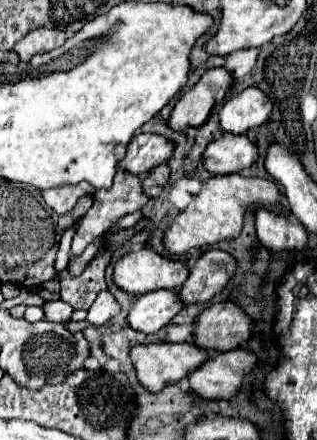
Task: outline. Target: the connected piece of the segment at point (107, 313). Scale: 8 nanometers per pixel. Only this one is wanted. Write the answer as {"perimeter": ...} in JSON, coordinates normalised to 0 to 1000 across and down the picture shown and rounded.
{"perimeter":[[[322,661],[278,702],[271,730],[284,730],[290,739],[328,739],[341,725],[353,725],[372,711],[379,711],[379,689],[366,684],[366,675],[347,661]]]}

